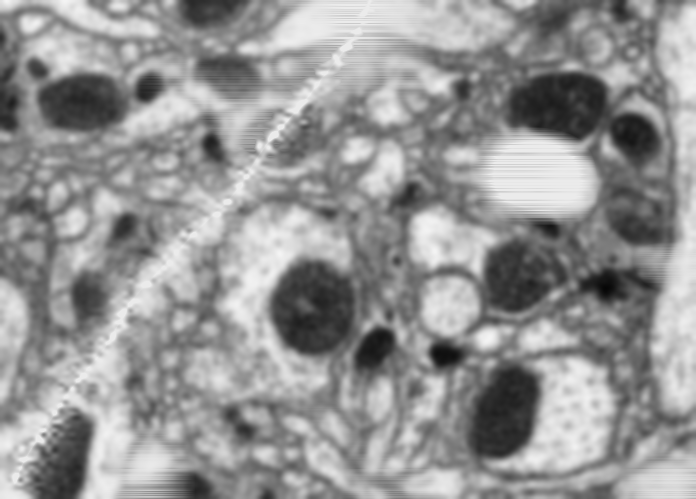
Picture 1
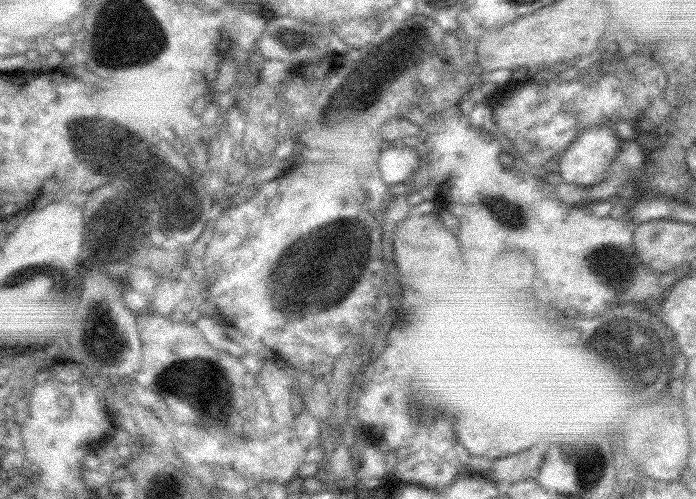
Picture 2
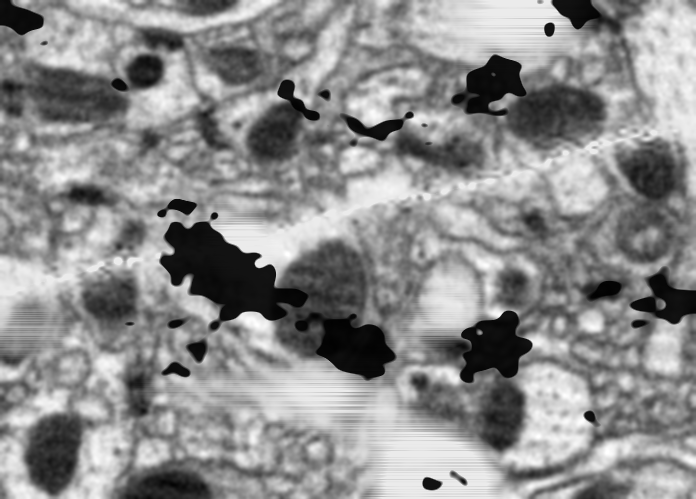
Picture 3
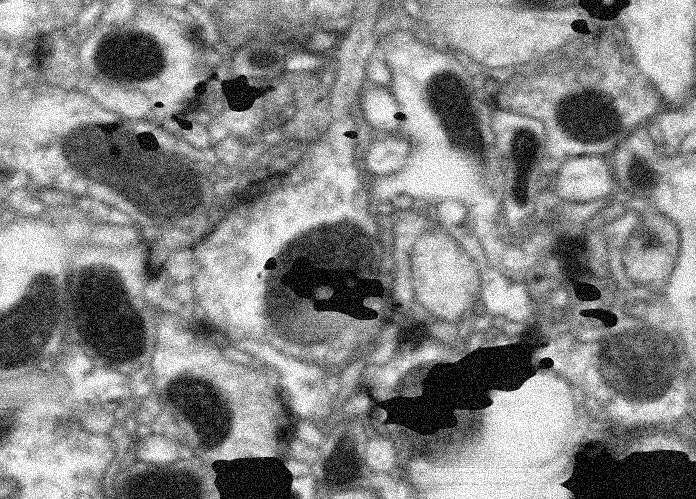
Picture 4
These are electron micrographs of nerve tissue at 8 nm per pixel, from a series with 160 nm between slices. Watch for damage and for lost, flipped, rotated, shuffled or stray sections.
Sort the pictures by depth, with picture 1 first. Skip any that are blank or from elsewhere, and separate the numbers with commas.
1, 3, 4, 2

